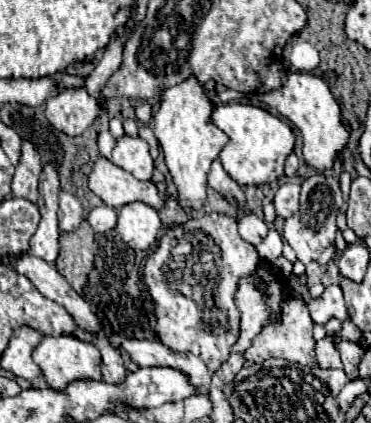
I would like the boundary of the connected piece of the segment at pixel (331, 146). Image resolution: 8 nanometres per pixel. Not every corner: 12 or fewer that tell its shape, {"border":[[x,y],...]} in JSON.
{"border":[[289,71],[269,93],[275,107],[303,135],[303,157],[325,171],[349,131],[325,81]]}

